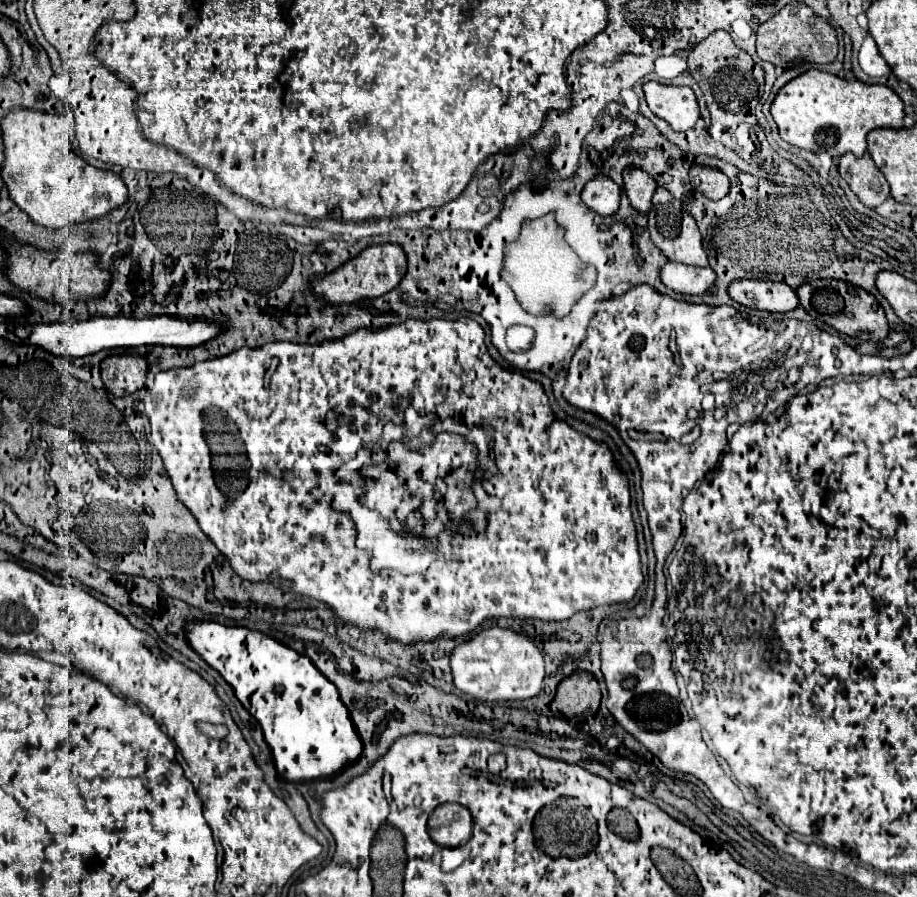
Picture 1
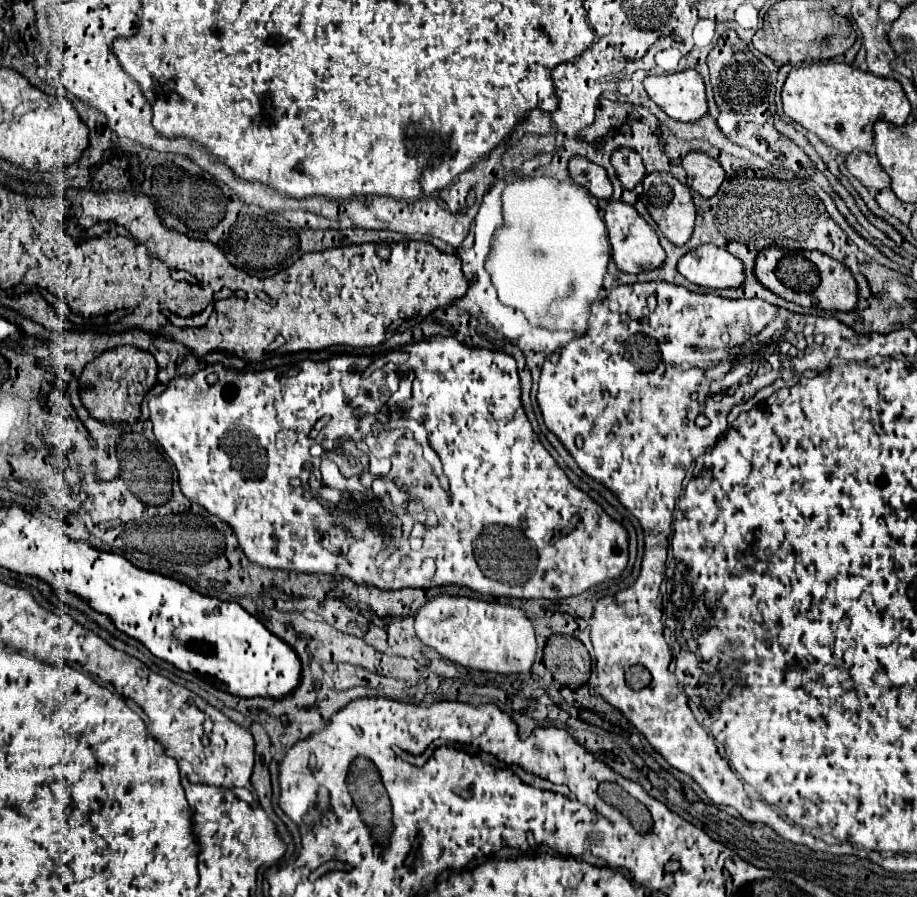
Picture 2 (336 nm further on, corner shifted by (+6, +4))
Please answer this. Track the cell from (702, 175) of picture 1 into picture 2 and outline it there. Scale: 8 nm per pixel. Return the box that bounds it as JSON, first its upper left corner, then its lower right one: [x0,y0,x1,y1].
[683,152,725,198]

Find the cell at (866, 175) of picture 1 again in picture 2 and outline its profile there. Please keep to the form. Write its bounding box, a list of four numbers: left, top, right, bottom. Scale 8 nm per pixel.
[847,150,889,190]

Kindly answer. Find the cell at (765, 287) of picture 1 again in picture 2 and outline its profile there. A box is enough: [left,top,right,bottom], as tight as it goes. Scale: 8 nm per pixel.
[679,244,745,288]

